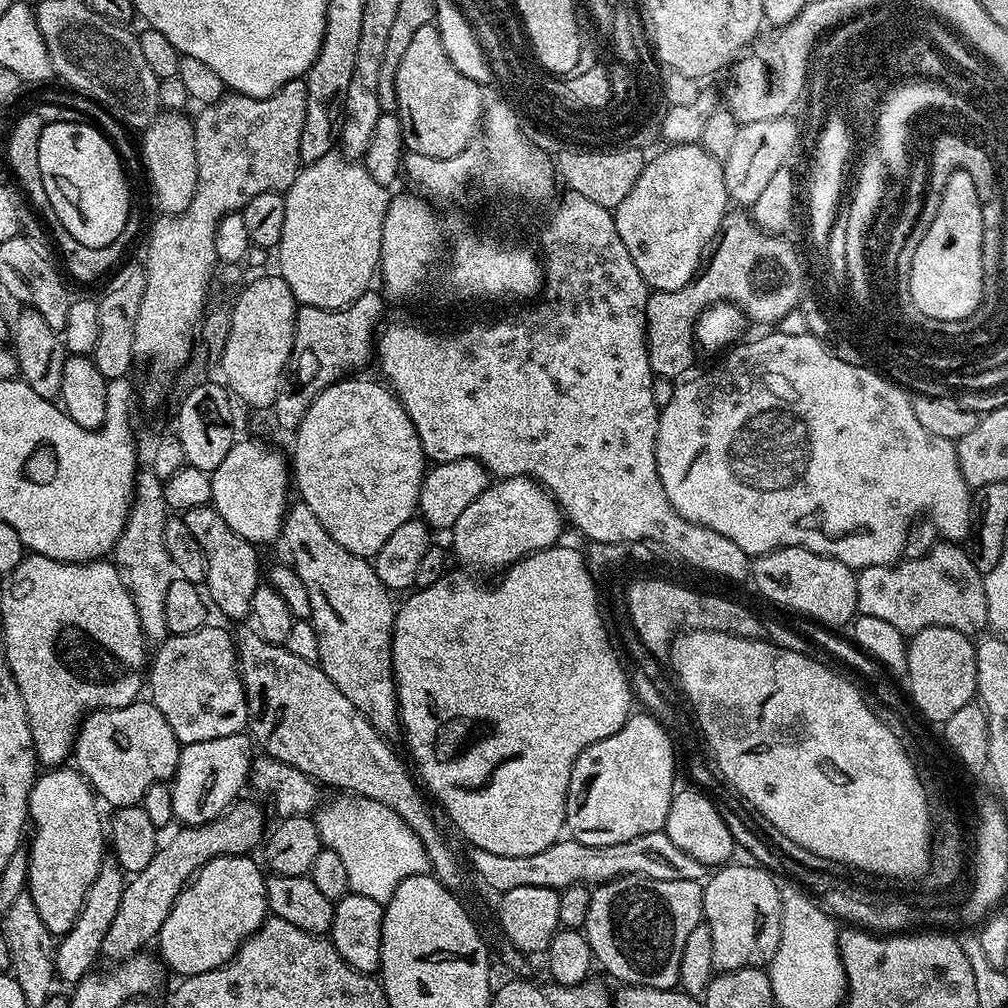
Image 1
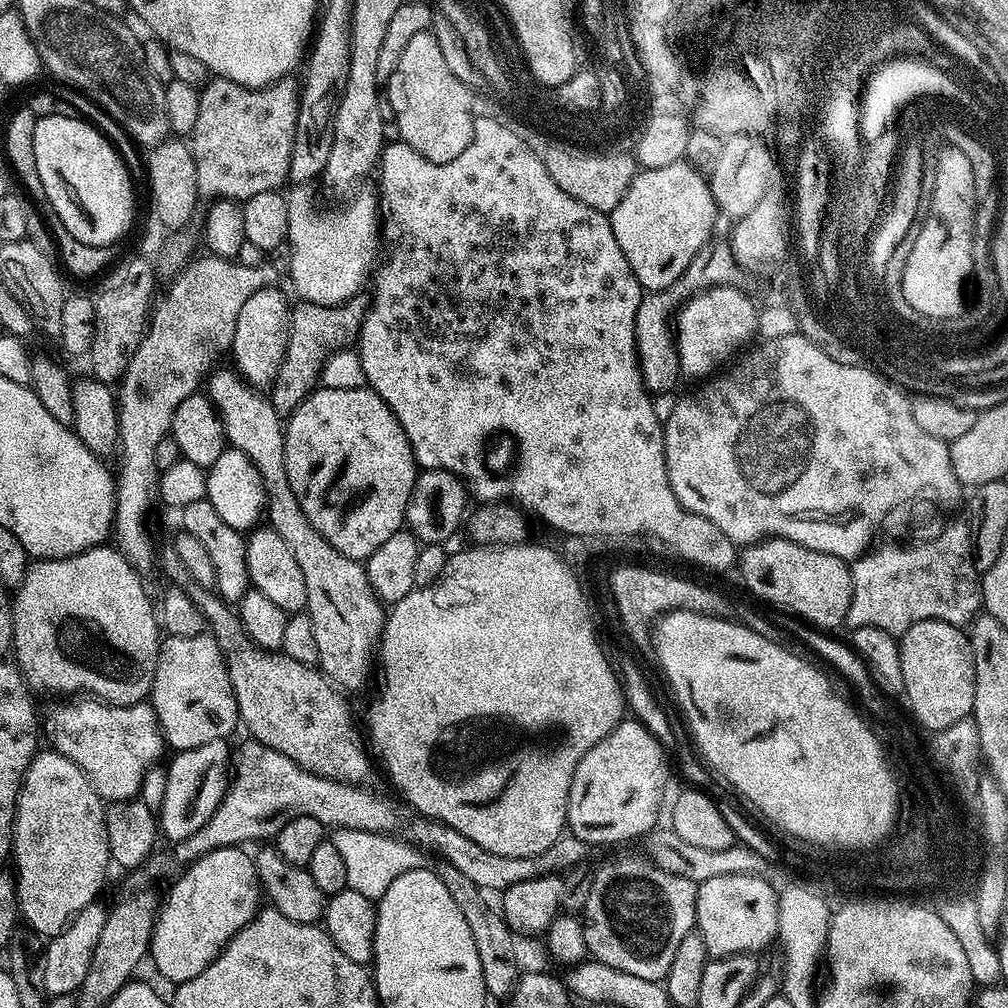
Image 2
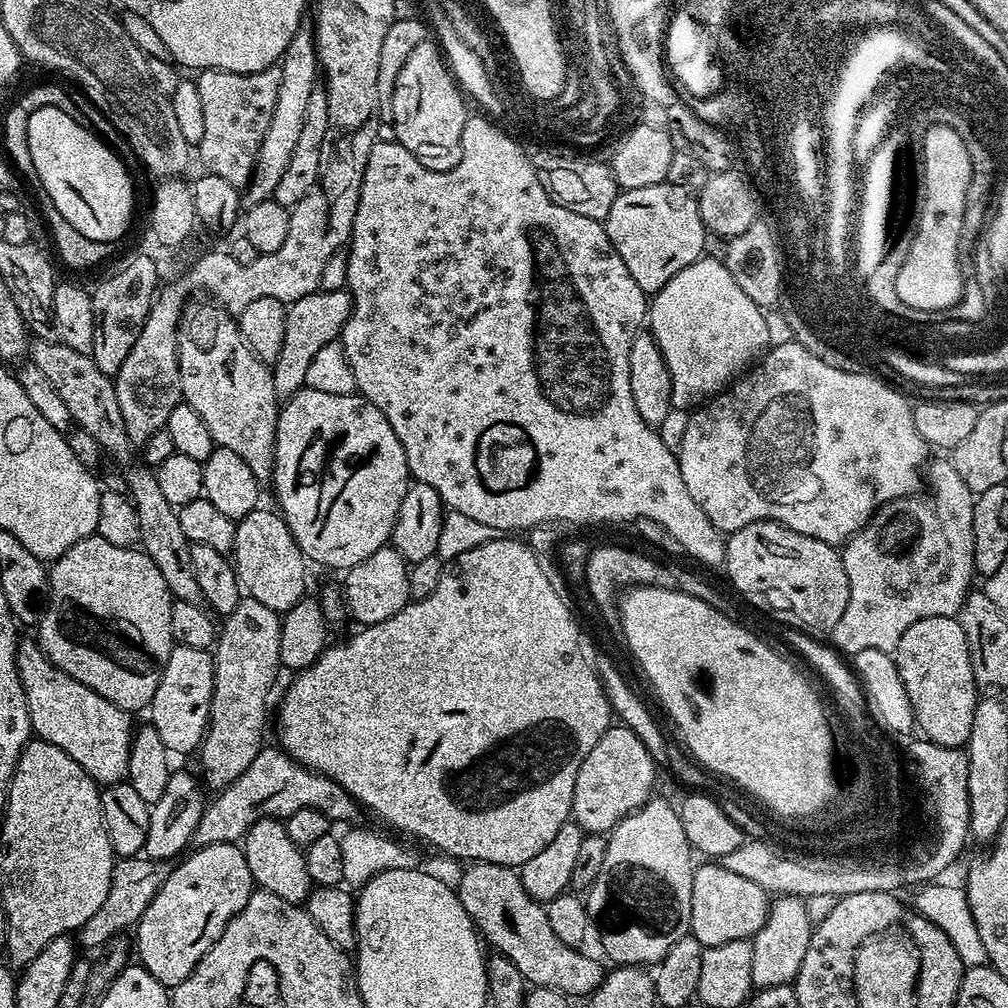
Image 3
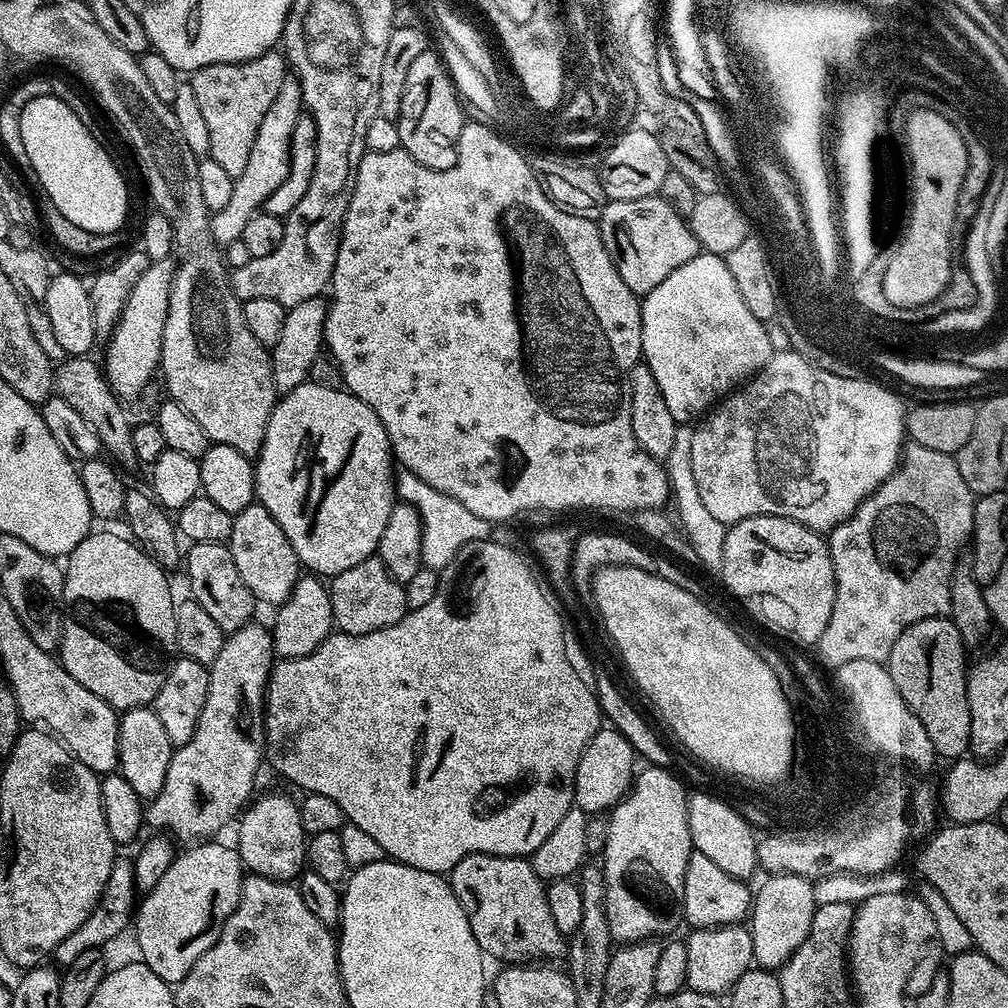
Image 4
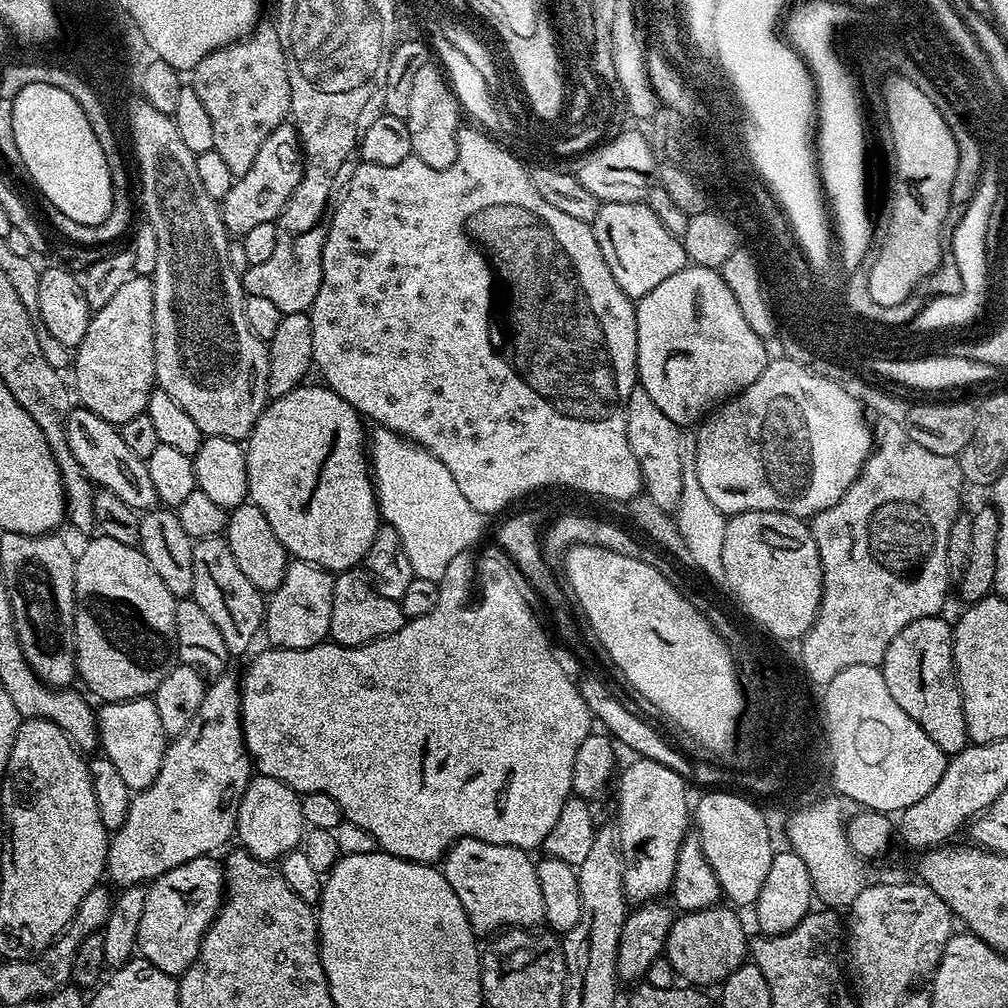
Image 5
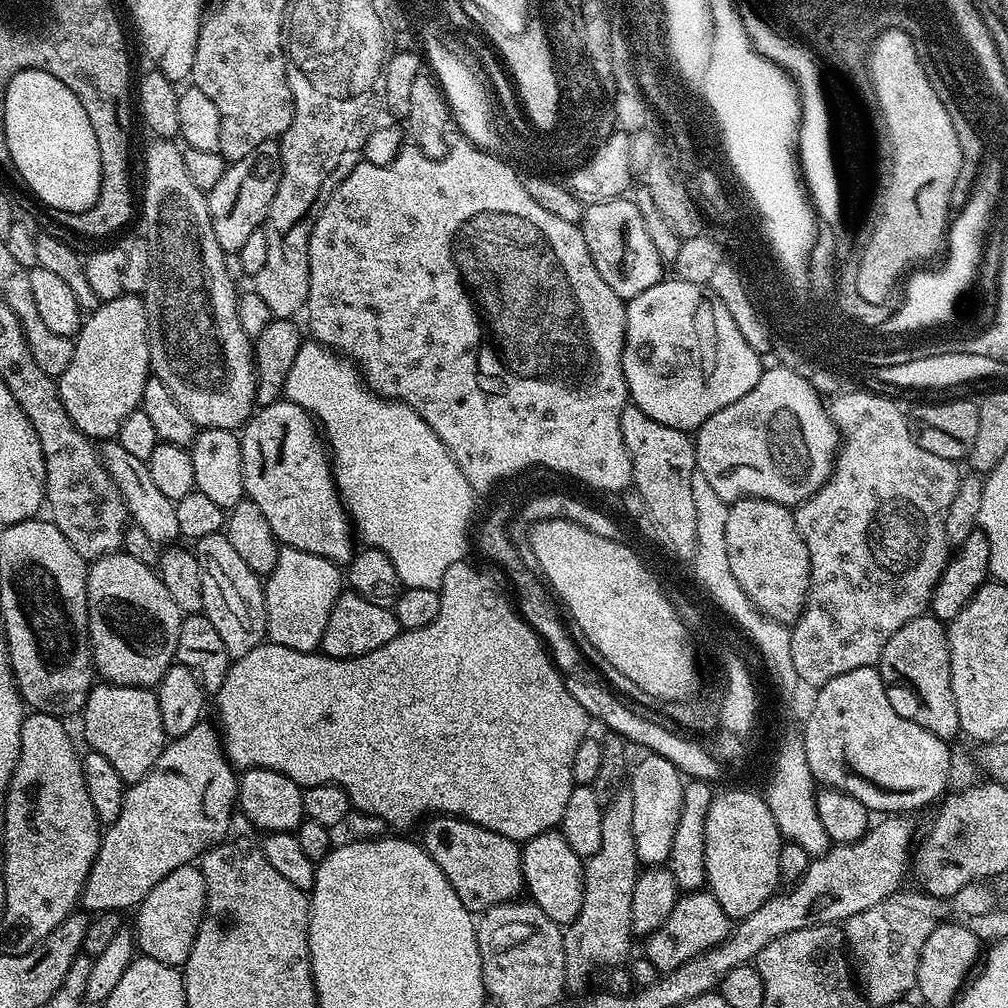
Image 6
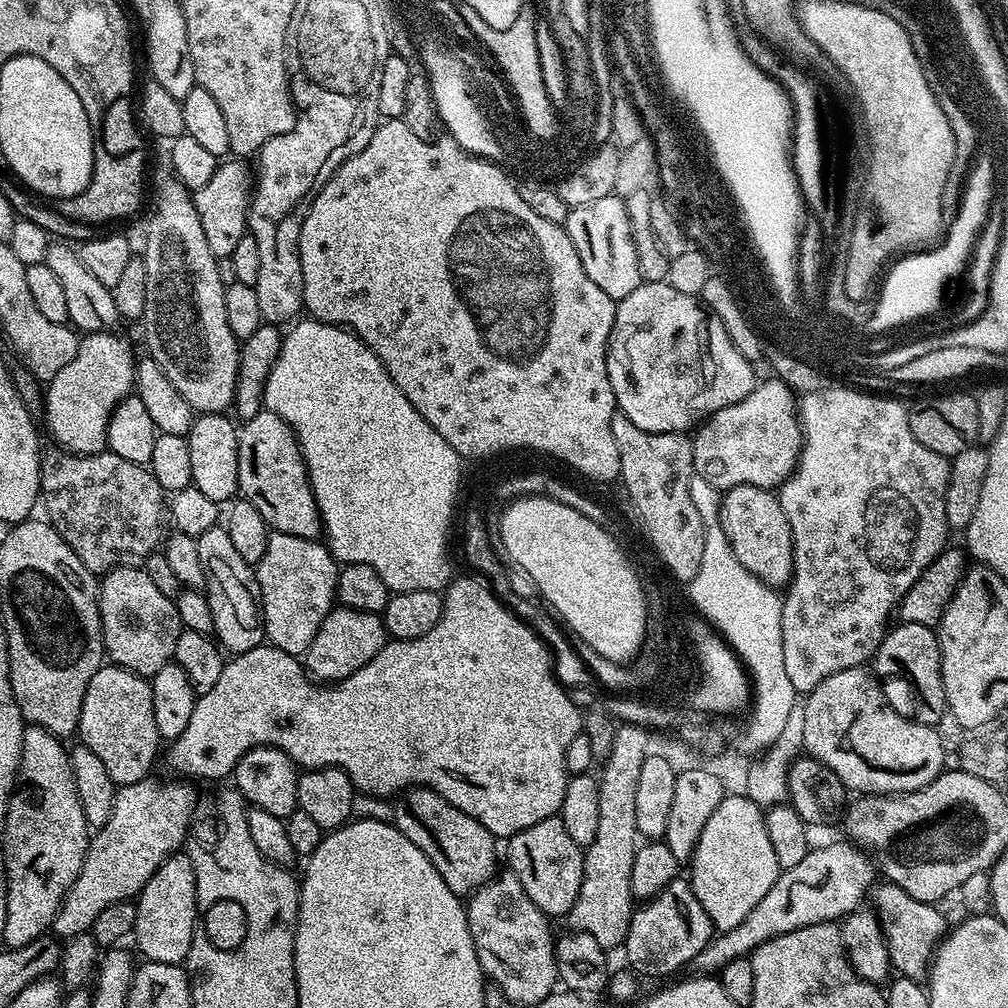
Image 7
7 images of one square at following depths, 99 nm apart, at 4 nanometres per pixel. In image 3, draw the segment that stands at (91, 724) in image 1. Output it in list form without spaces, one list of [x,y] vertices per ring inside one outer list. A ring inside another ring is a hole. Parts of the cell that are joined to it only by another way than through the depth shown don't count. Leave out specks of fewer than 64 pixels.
[[[21,639],[15,654],[33,733],[70,754],[70,758],[74,758],[74,762],[78,762],[78,766],[82,766],[82,770],[86,770],[97,785],[121,783],[128,774],[134,737],[133,717],[117,704],[99,696],[93,688],[58,670],[48,661],[35,639]]]

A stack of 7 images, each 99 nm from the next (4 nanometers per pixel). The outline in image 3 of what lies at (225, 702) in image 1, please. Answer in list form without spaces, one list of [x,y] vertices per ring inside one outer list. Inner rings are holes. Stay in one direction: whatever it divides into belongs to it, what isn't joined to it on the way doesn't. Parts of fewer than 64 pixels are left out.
[[[181,644],[173,647],[150,705],[151,727],[158,730],[158,738],[162,738],[169,753],[195,753],[204,743],[208,722],[212,719],[212,691],[215,677],[216,665],[213,653],[209,649]]]

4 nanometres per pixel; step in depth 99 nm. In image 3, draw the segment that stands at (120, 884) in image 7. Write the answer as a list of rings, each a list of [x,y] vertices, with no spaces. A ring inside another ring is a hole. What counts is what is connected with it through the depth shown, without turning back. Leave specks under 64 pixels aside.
[[[245,595],[219,625],[214,645],[216,677],[212,691],[212,719],[208,722],[204,743],[198,749],[200,764],[204,767],[202,780],[209,789],[219,790],[233,784],[238,774],[242,774],[265,747],[264,711],[268,708],[268,691],[276,680],[276,671],[282,668],[281,619],[281,613]]]

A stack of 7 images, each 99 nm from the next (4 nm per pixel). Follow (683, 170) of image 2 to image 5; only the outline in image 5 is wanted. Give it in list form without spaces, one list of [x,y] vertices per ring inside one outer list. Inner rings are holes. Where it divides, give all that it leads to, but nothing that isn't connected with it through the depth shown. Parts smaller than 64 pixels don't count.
[[[614,202],[613,204],[601,203],[598,214],[590,222],[594,234],[598,238],[598,250],[602,250],[602,258],[606,258],[606,266],[610,266],[610,274],[614,274],[614,282],[622,286],[622,290],[633,298],[639,298],[650,294],[654,286],[662,286],[670,274],[678,274],[689,263],[681,237],[670,234],[666,226],[654,214],[654,210],[648,207],[647,203],[637,202]]]

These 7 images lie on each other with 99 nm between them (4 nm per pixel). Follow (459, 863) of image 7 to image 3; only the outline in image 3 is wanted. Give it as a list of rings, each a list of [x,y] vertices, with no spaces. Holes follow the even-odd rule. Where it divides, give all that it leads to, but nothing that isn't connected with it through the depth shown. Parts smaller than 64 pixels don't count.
[[[472,862],[455,885],[466,914],[480,933],[483,943],[499,955],[505,956],[524,976],[529,985],[537,988],[553,988],[569,998],[587,998],[604,983],[606,968],[580,948],[566,946],[550,930],[550,918],[546,918],[546,907],[541,901],[526,894],[520,873],[504,864]]]

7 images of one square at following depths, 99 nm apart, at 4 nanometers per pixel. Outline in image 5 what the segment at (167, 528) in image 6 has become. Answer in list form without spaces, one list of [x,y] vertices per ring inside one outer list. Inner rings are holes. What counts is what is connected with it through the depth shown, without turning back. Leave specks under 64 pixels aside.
[[[73,407],[72,413],[66,418],[66,442],[70,442],[70,450],[74,450],[78,466],[82,466],[93,485],[105,492],[114,493],[131,508],[151,510],[157,507],[154,482],[150,482],[147,463],[126,447],[117,425],[106,422],[106,418],[98,418],[98,414],[94,414],[89,408]]]

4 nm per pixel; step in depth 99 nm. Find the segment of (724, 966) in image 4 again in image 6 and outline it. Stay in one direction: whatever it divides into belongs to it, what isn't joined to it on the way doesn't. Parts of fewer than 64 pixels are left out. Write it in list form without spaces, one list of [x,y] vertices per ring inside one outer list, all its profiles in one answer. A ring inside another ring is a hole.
[[[707,890],[686,892],[681,895],[674,910],[670,910],[670,918],[666,918],[666,922],[662,922],[658,930],[648,935],[645,943],[648,945],[642,948],[642,952],[663,974],[682,966],[682,962],[690,962],[690,958],[718,946],[728,937],[729,931],[728,915],[726,910],[722,910],[722,906],[718,906],[718,898],[714,898]]]

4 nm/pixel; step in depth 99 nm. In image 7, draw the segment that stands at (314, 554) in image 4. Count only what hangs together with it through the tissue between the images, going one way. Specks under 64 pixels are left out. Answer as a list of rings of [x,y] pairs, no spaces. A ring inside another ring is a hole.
[[[261,410],[254,418],[243,421],[239,429],[238,442],[238,482],[239,495],[248,500],[258,514],[266,521],[272,532],[294,534],[298,538],[307,540],[317,539],[321,535],[322,525],[320,511],[316,509],[316,499],[312,497],[312,487],[308,481],[308,467],[300,453],[300,444],[296,440],[294,430],[278,414]]]

